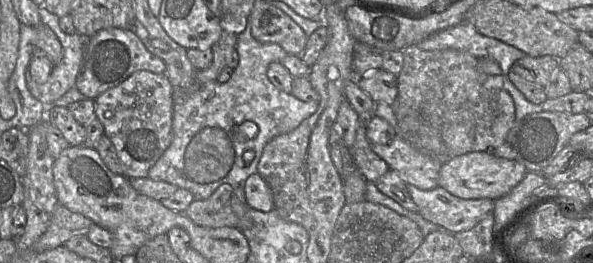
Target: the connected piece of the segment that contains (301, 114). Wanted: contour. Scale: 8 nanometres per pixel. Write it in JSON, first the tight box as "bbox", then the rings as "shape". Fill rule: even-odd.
{"bbox":[148,19,318,205],"shape":[[[250,19],[245,31],[239,36],[236,51],[239,54],[239,64],[228,82],[211,81],[199,86],[195,80],[191,88],[181,88],[181,82],[177,82],[173,90],[172,141],[148,172],[148,177],[153,180],[190,191],[195,200],[208,199],[222,184],[230,184],[238,199],[248,205],[245,183],[250,175],[258,172],[266,144],[278,135],[293,131],[318,109],[318,102],[301,101],[291,93],[280,90],[269,80],[269,65],[281,62],[288,54],[278,44],[257,41],[251,34]]]}

